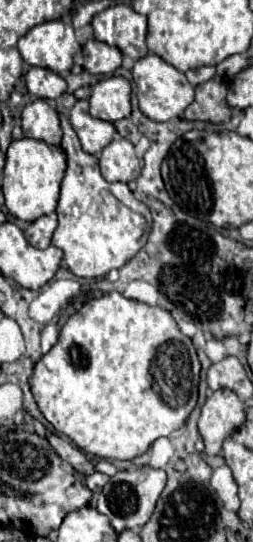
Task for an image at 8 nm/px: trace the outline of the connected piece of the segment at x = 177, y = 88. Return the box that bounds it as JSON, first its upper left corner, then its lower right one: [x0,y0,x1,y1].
[132,54,194,122]

